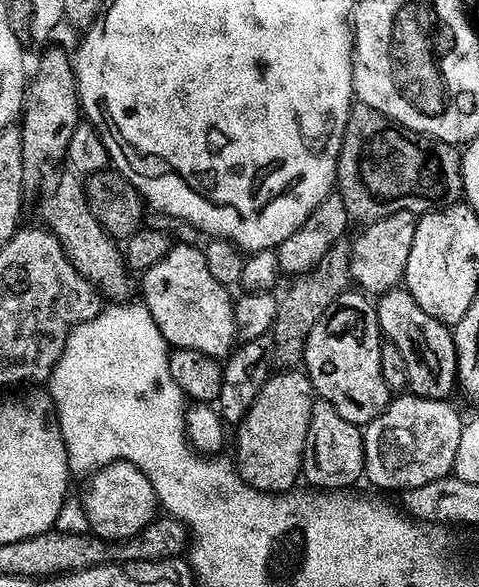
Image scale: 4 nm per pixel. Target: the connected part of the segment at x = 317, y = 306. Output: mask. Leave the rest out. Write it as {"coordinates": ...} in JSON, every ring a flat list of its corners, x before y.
{"coordinates":[[320,266,303,275,299,279,301,281,294,283,284,297,282,295,279,297,276,305,274,331,270,336,274,345,270,353,270,360,277,369,296,370,301,367,306,338,310,334,310,330,314,330,318,318,322,318,322,314,328,309,330,302,334,302,334,298,341,296,349,287,350,273,347,267,328,267]]}

